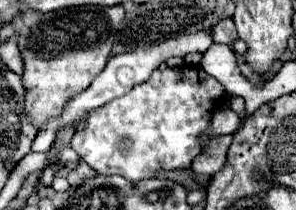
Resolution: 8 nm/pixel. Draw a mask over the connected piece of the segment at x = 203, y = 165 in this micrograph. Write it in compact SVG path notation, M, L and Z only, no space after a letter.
M221 135L217 139L213 139L209 143L209 147L195 159L191 169L195 173L203 173L203 175L211 175L211 177L215 173L219 173L227 163L227 151L231 147L231 141L233 141L233 135Z

